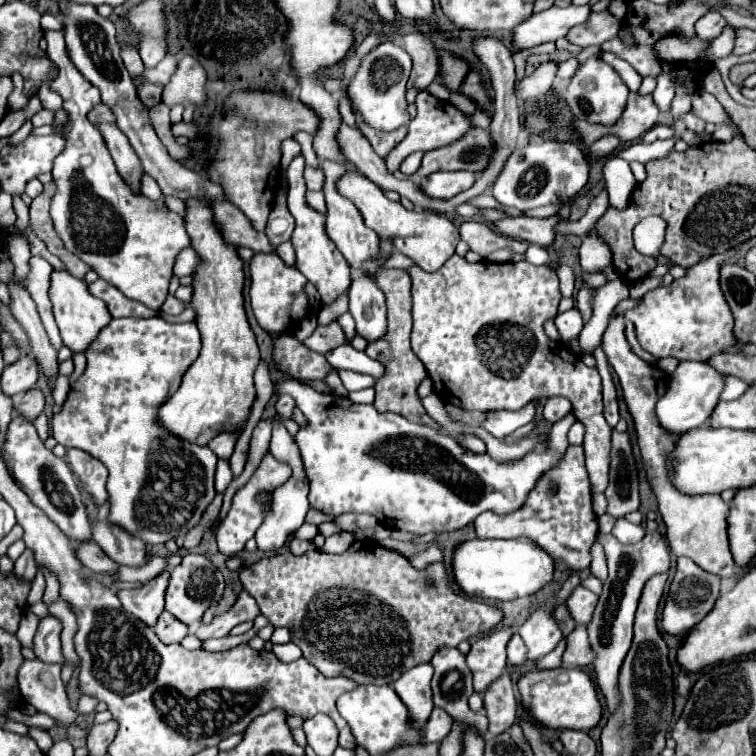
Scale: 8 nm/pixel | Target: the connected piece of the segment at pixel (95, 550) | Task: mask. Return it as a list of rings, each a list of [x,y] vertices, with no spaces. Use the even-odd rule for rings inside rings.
[[[94,540],[88,542],[74,542],[76,546],[76,556],[80,560],[80,564],[90,570],[90,572],[112,572],[118,568],[116,562],[112,562],[102,550],[100,546],[96,546]]]

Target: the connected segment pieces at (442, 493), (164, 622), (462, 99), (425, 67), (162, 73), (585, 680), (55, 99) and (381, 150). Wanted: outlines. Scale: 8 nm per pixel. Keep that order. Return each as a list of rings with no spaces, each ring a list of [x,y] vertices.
[[[286,377],[278,390],[284,390],[296,400],[308,426],[302,426],[296,434],[296,444],[302,452],[306,474],[310,480],[310,506],[328,516],[340,516],[346,512],[366,512],[384,522],[388,530],[404,530],[412,534],[442,534],[468,526],[482,512],[492,510],[494,514],[510,514],[524,506],[532,486],[552,466],[558,466],[564,450],[568,448],[568,428],[576,420],[572,414],[558,420],[548,432],[548,446],[538,446],[532,454],[516,462],[496,462],[488,454],[472,454],[472,450],[460,446],[460,442],[428,424],[418,424],[392,412],[378,412],[372,404],[354,404],[352,400],[336,394],[322,394],[310,386]]]
[[[162,612],[154,632],[164,644],[172,644],[172,642],[180,642],[188,634],[188,626],[180,624],[180,620],[176,620],[172,614]]]
[[[454,92],[452,96],[450,96],[450,102],[460,110],[460,112],[464,112],[464,114],[474,114],[474,110],[476,110],[476,104],[470,100],[470,98],[466,98],[466,96],[462,96],[462,94],[458,94],[458,92]]]
[[[408,34],[402,40],[406,52],[410,52],[412,62],[414,62],[414,70],[410,74],[408,80],[408,88],[416,88],[420,92],[424,92],[430,82],[436,80],[438,76],[438,56],[436,50],[432,48],[430,40],[424,38],[422,34]]]
[[[167,54],[156,67],[145,69],[144,74],[142,74],[142,79],[147,82],[152,82],[152,84],[156,84],[156,86],[160,86],[160,88],[164,88],[164,86],[170,82],[170,77],[174,73],[176,67],[176,56]]]
[[[578,668],[530,670],[518,680],[518,692],[524,706],[530,710],[536,724],[552,730],[590,730],[598,724],[602,706],[596,698],[596,688],[590,676]]]
[[[44,84],[40,88],[38,96],[40,96],[44,108],[50,108],[50,110],[60,110],[62,108],[62,98],[56,92],[52,92],[48,85]]]
[[[356,112],[356,124],[358,124],[358,130],[362,132],[362,136],[372,144],[374,152],[380,154],[382,158],[386,158],[386,154],[388,154],[388,152],[406,136],[406,132],[408,132],[406,126],[400,126],[400,128],[396,128],[396,130],[392,130],[392,132],[376,130],[376,128],[368,126],[368,124],[364,122],[364,118],[360,118],[360,112]]]

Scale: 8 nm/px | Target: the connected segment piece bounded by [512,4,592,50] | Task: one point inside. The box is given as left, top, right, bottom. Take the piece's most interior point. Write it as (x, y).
(548, 26)

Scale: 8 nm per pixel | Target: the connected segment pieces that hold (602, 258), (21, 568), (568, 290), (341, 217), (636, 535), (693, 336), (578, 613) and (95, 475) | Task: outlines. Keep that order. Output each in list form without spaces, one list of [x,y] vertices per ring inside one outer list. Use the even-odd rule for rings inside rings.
[[[596,228],[588,232],[588,236],[582,238],[580,246],[580,264],[586,272],[598,272],[604,266],[612,264],[612,254],[608,246],[604,246],[604,238],[596,234]]]
[[[26,548],[26,550],[22,552],[22,556],[14,562],[14,570],[16,570],[16,574],[18,574],[20,578],[34,580],[36,572],[38,572],[38,564],[36,564],[36,560],[34,560],[32,550],[28,550],[28,548]]]
[[[558,266],[558,278],[560,278],[560,294],[564,298],[572,298],[574,292],[574,272],[568,266]]]
[[[320,162],[320,168],[322,168],[322,172],[324,172],[324,188],[322,188],[322,192],[324,192],[324,196],[326,196],[326,204],[328,204],[328,212],[326,212],[326,232],[328,232],[328,236],[330,236],[330,240],[336,244],[336,248],[344,254],[344,258],[348,260],[348,264],[352,266],[352,268],[358,268],[358,270],[362,270],[362,272],[370,272],[370,274],[374,274],[376,272],[376,268],[380,268],[382,264],[384,264],[384,260],[380,262],[380,264],[376,264],[376,262],[372,262],[372,258],[374,256],[378,256],[378,242],[380,242],[380,238],[378,238],[378,234],[372,230],[372,228],[368,228],[366,224],[364,224],[364,218],[362,218],[362,214],[360,214],[360,210],[356,210],[356,204],[352,204],[350,202],[350,198],[344,198],[338,190],[336,190],[336,182],[348,172],[348,166],[344,166],[344,164],[340,164],[340,162]]]
[[[618,518],[612,534],[614,534],[620,542],[624,542],[624,544],[636,544],[636,542],[640,542],[640,540],[644,538],[646,530],[644,530],[642,526],[638,526],[638,524],[630,524],[630,522],[624,520],[624,518]]]
[[[742,244],[732,246],[726,254],[706,258],[686,270],[686,276],[674,280],[670,286],[658,286],[644,294],[640,306],[636,310],[628,310],[624,316],[634,322],[636,338],[640,346],[656,358],[674,356],[678,360],[706,360],[708,356],[720,352],[726,346],[734,344],[732,334],[732,314],[728,304],[724,302],[718,270],[720,264],[735,255]]]
[[[578,586],[574,592],[572,592],[572,598],[566,600],[568,608],[570,608],[570,614],[572,618],[578,622],[578,624],[586,624],[590,622],[592,618],[592,612],[596,608],[596,602],[598,602],[598,596],[592,594],[590,590]]]
[[[70,448],[66,452],[66,460],[70,470],[78,478],[78,486],[82,488],[82,494],[96,498],[96,506],[102,506],[108,500],[108,492],[106,492],[108,470],[104,468],[104,464],[78,448]]]

